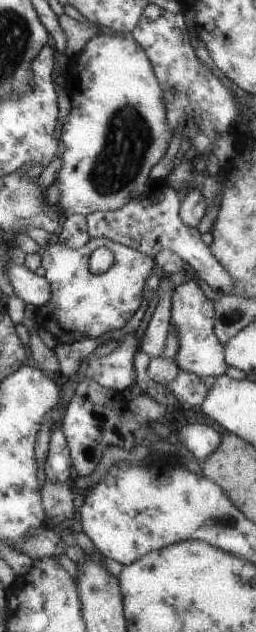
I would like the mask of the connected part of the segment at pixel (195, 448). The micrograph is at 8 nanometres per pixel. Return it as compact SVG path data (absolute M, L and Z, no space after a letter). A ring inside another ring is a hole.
M186 424L177 430L177 437L174 441L181 443L181 446L195 458L202 462L204 458L219 446L221 435L205 424Z

